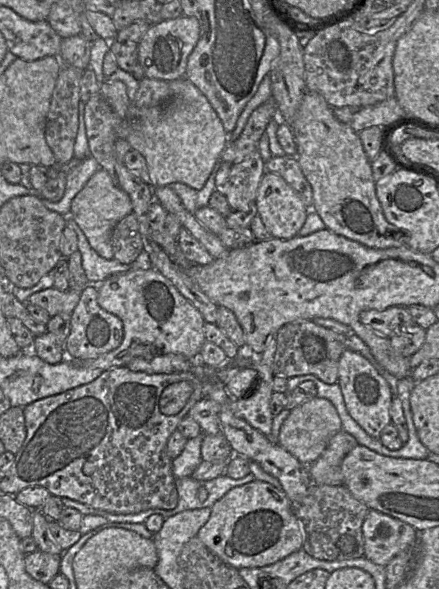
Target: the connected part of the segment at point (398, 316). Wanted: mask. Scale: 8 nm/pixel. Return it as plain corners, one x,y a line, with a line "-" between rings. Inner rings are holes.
394,306
383,311
366,310
361,312
360,321
379,335
390,337
403,324
414,324
406,307

